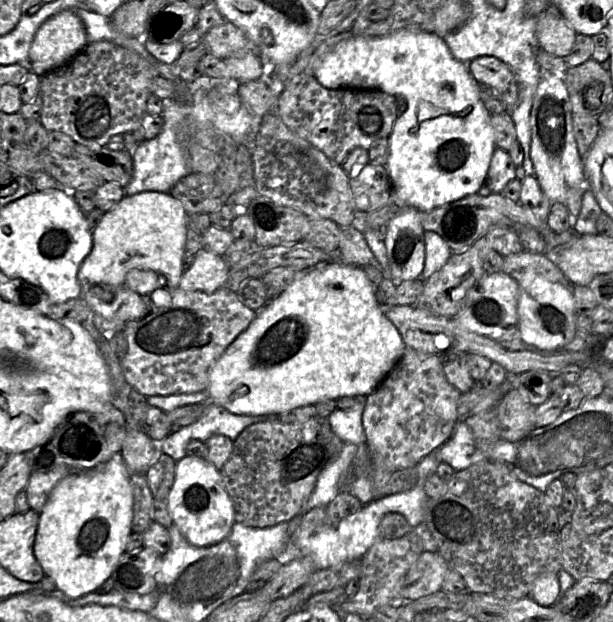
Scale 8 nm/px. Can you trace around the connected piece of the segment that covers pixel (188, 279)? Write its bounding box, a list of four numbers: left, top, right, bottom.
[179,249,230,293]

